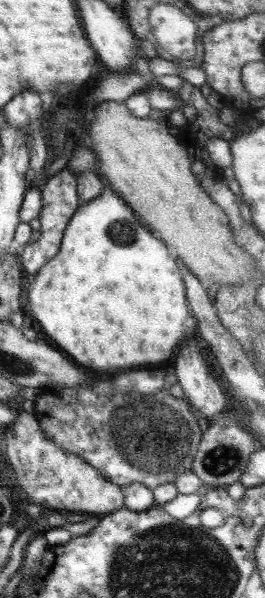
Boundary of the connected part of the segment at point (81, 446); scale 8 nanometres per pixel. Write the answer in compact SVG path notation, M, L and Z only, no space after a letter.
M97 375L88 379L95 381L76 387L49 384L35 396L33 417L50 442L70 451L119 487L141 483L153 490L190 471L203 429L183 398L171 397L167 391L153 395L120 393L112 391L110 379L97 379Z

